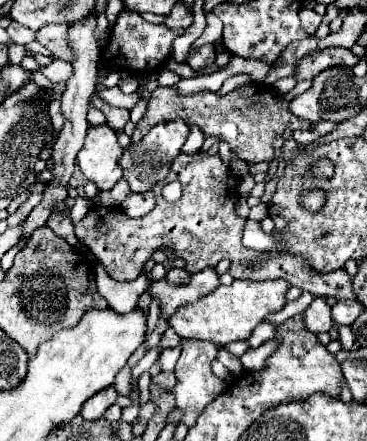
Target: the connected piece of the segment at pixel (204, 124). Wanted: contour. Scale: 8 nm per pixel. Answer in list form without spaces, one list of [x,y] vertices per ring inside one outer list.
[[[247,85],[239,87],[227,95],[217,95],[213,91],[199,91],[193,95],[181,95],[175,87],[157,87],[151,93],[147,111],[143,119],[135,125],[133,131],[133,143],[143,139],[149,131],[149,127],[163,123],[163,121],[175,121],[183,119],[189,125],[197,125],[203,129],[205,137],[219,137],[221,141],[227,141],[231,149],[239,153],[239,157],[247,163],[259,163],[259,161],[271,161],[273,159],[273,141],[283,135],[285,129],[311,129],[311,123],[297,119],[295,115],[287,113],[289,103],[283,101],[275,91],[263,85]]]

